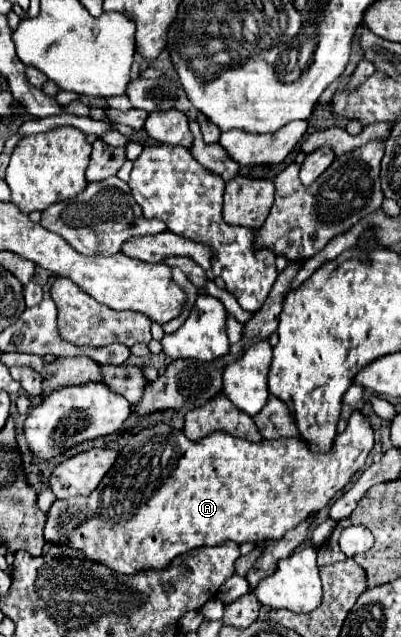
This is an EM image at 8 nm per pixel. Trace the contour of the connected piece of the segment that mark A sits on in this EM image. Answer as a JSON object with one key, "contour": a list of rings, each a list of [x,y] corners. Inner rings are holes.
{"contour":[[[357,411],[349,417],[343,435],[337,435],[327,453],[309,449],[303,439],[263,439],[251,443],[233,437],[225,431],[215,431],[207,437],[191,441],[183,431],[165,421],[157,421],[137,435],[119,451],[113,469],[103,477],[87,497],[57,499],[45,523],[45,541],[65,543],[81,549],[87,559],[101,561],[113,571],[131,575],[143,569],[163,569],[177,555],[203,545],[221,545],[223,541],[259,543],[263,539],[279,539],[285,531],[299,525],[313,511],[323,509],[365,465],[365,459],[375,443],[373,425]]]}

